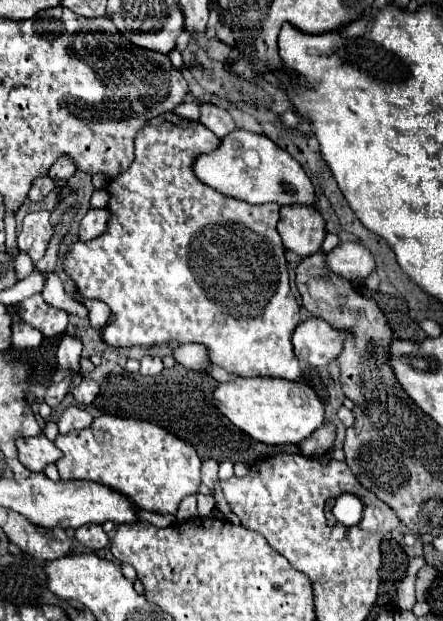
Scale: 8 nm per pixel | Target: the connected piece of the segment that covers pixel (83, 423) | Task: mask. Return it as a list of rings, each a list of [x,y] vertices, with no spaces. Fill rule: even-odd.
[[[69,407],[69,409],[65,409],[61,413],[57,425],[59,425],[59,433],[67,435],[69,431],[81,431],[81,429],[89,427],[91,421],[93,421],[93,417],[85,409],[81,409],[81,407]]]

